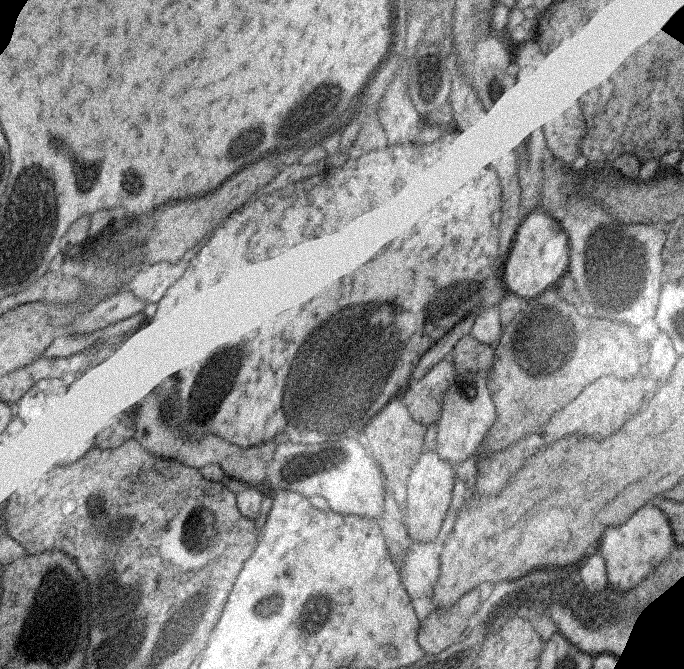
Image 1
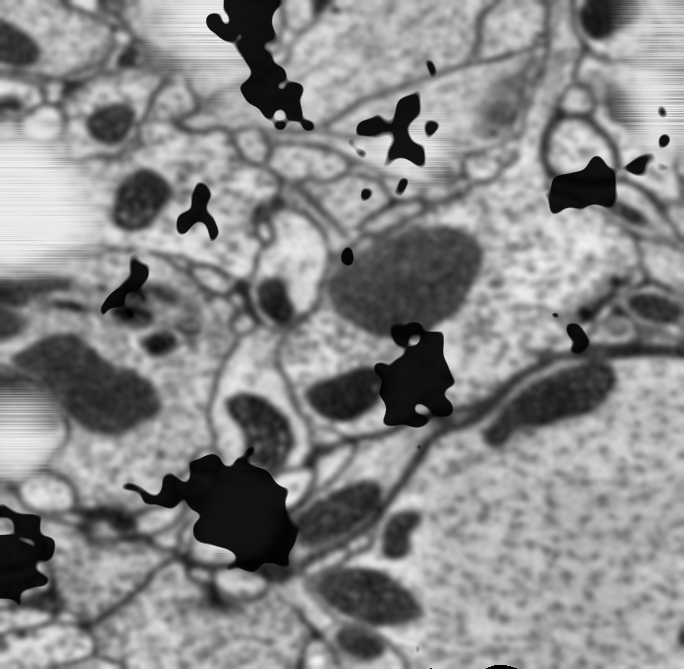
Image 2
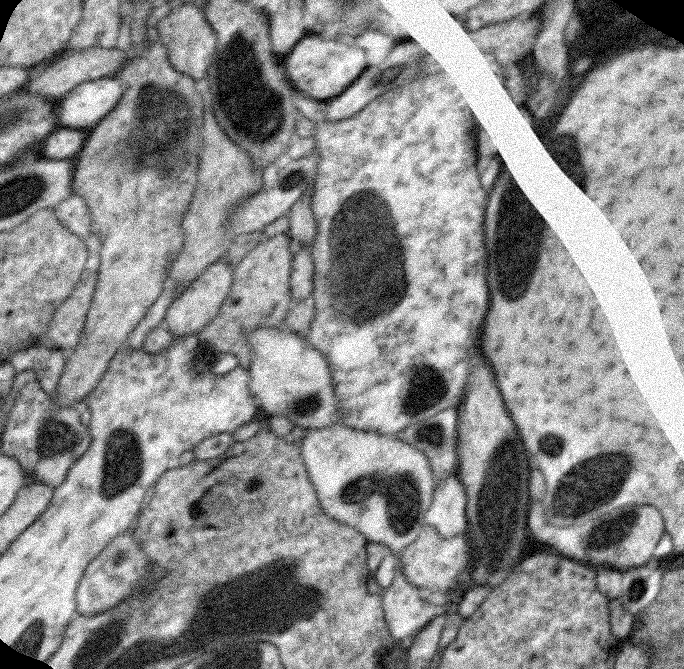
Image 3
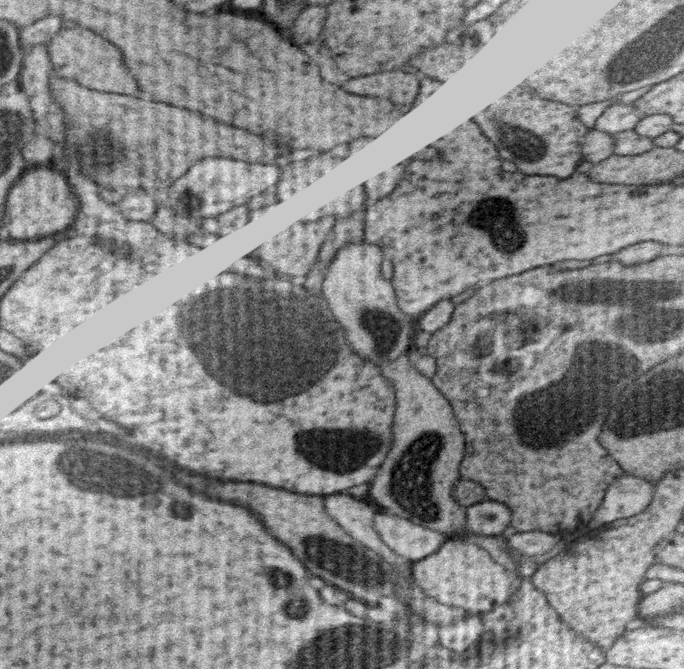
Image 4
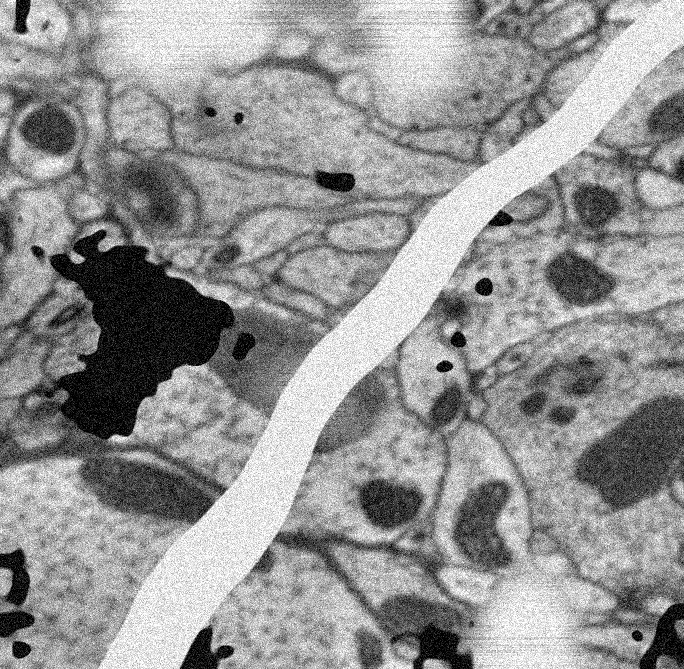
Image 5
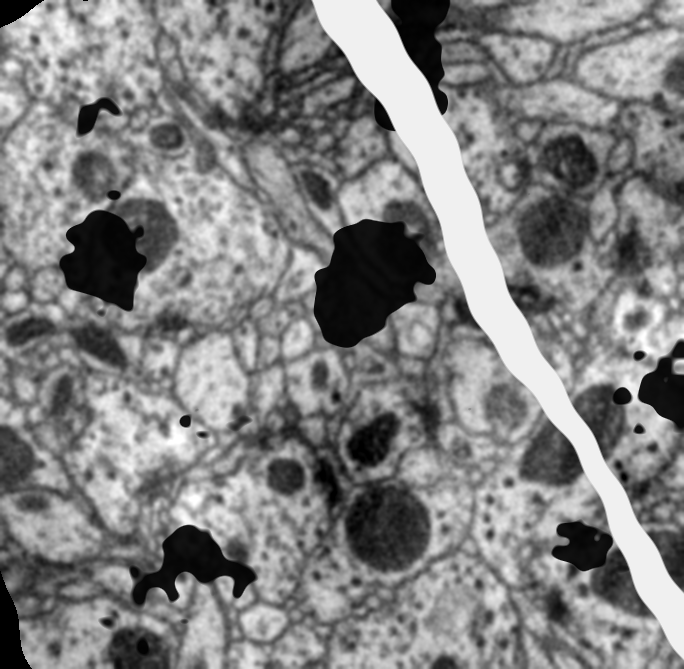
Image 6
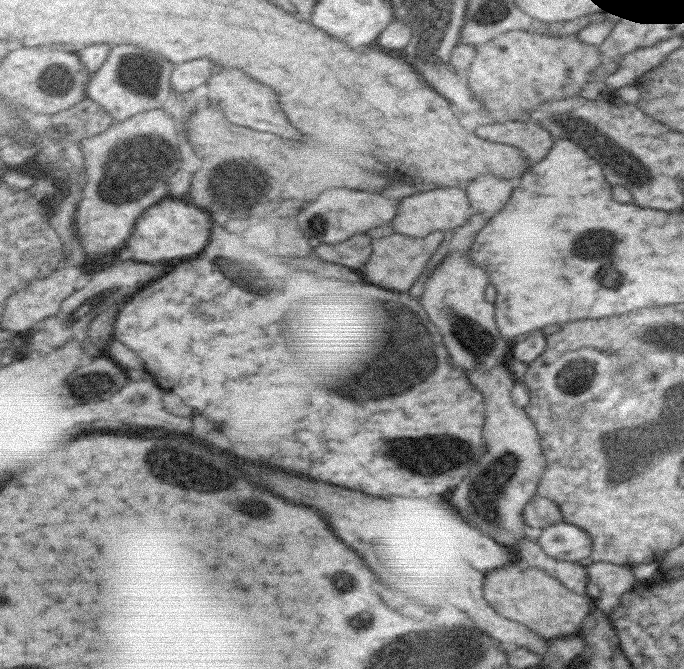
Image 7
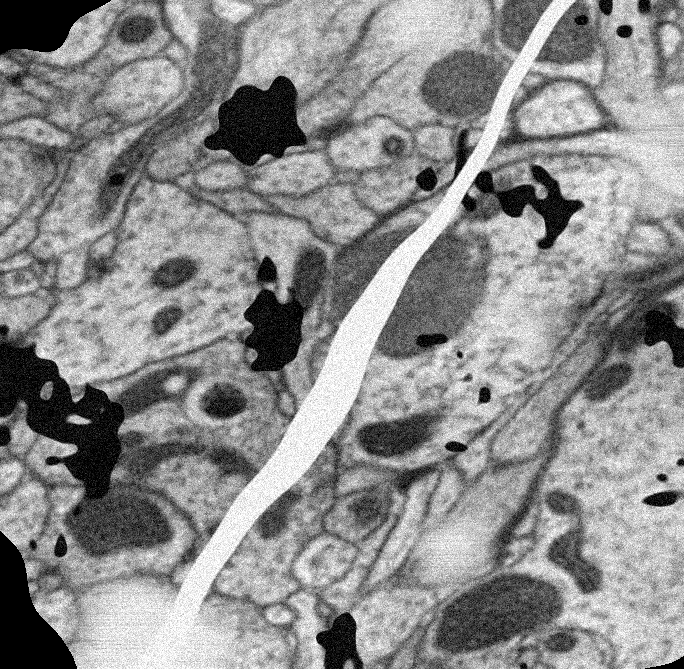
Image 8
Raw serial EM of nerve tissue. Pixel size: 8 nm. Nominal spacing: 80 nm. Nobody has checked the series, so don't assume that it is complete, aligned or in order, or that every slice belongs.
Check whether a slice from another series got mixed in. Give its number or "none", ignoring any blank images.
6

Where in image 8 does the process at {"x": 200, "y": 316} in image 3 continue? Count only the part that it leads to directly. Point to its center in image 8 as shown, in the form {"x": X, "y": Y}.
{"x": 297, "y": 175}

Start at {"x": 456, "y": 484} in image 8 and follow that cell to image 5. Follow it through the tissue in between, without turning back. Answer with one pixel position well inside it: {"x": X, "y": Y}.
{"x": 463, "y": 584}

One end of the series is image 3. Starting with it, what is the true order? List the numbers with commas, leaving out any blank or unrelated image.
3, 5, 2, 4, 7, 1, 8

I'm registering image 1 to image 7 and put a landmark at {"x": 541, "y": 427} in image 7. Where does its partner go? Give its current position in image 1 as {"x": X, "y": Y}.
{"x": 182, "y": 473}

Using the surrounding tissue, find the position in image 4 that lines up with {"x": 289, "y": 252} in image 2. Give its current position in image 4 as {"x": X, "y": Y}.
{"x": 360, "y": 295}

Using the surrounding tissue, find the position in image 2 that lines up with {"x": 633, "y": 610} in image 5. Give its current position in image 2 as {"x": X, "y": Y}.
{"x": 124, "y": 538}

